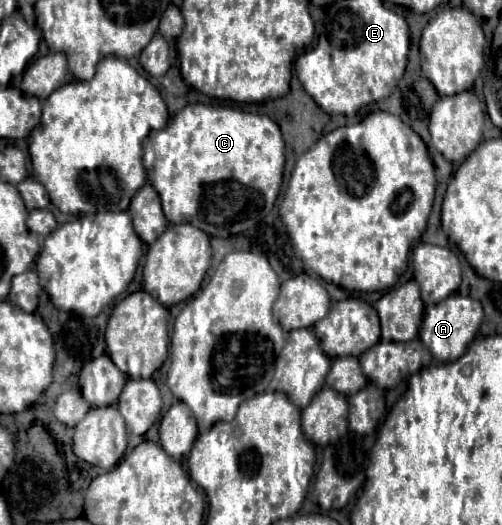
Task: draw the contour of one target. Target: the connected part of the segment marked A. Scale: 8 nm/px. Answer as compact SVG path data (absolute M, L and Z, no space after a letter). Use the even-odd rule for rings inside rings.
M454 293L436 305L424 305L420 341L430 349L430 353L438 361L456 361L466 351L470 341L476 337L480 323L482 323L480 301Z

